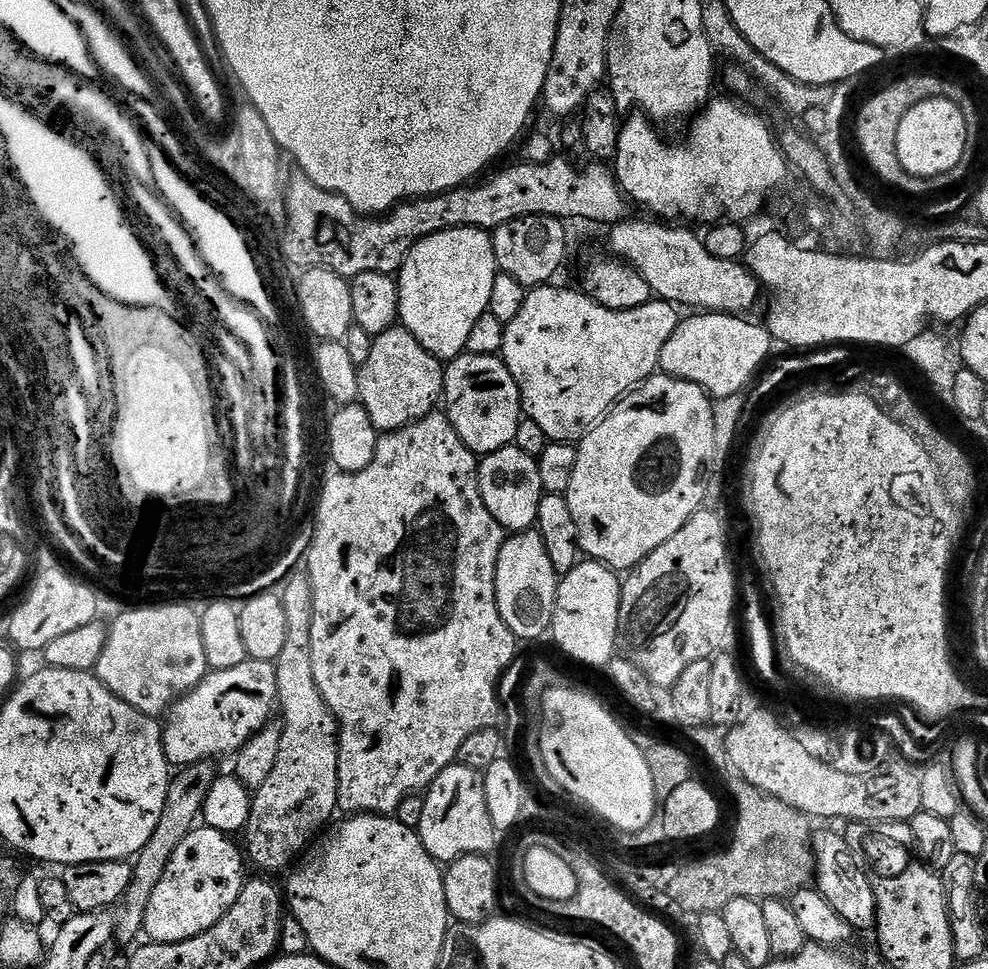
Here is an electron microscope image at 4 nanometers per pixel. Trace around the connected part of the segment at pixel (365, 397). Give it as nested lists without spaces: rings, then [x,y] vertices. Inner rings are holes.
[[[402,326],[374,337],[370,359],[358,369],[358,403],[370,414],[377,433],[397,432],[415,420],[428,416],[441,403],[444,395],[445,365],[424,349],[422,342]]]

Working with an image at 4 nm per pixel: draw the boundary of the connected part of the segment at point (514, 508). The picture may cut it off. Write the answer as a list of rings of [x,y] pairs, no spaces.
[[[515,446],[491,452],[479,461],[480,493],[486,510],[509,533],[526,532],[538,518],[540,499],[546,495],[542,486],[542,474],[538,474],[537,457],[522,454]]]

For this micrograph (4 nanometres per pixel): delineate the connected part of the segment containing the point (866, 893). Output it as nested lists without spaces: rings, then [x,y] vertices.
[[[817,831],[812,837],[812,858],[814,884],[822,894],[822,898],[826,898],[826,902],[830,902],[830,906],[834,906],[838,914],[842,914],[842,918],[851,926],[853,933],[871,933],[876,927],[874,890],[856,861],[855,854],[850,850],[847,839],[843,835],[831,836],[828,832]]]

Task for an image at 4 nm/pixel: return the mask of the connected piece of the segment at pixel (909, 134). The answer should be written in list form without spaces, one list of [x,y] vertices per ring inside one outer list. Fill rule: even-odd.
[[[942,98],[918,102],[918,106],[914,106],[910,114],[900,120],[898,162],[902,162],[910,174],[922,178],[946,174],[965,163],[967,133],[966,118],[962,118],[962,110],[958,110],[954,102]]]

